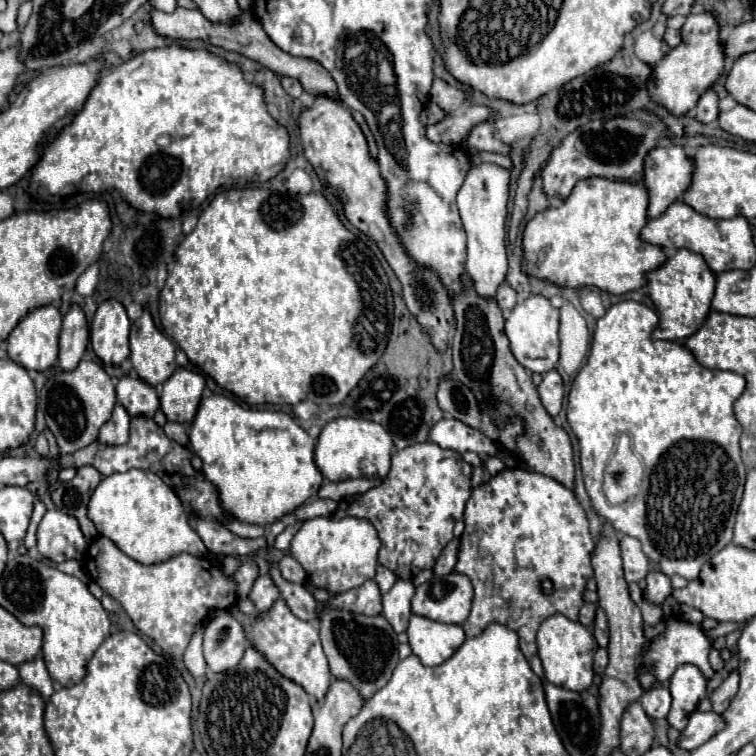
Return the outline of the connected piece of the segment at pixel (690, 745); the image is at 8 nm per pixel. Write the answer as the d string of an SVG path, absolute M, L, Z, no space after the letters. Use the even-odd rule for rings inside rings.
M695 710L689 716L689 724L681 734L679 746L685 748L685 750L695 750L701 744L705 744L709 738L713 738L713 734L721 732L723 728L725 728L725 720L723 720L721 714Z

